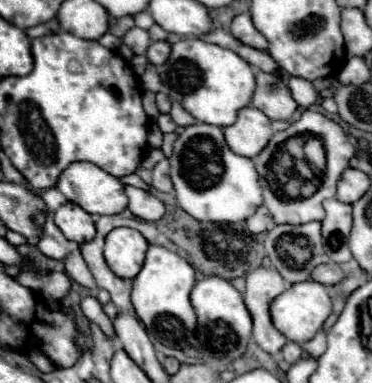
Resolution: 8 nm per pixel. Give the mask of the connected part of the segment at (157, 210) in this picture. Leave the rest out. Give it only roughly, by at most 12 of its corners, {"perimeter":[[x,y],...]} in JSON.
{"perimeter":[[125,185],[127,209],[145,221],[163,217],[165,205],[149,191]]}

